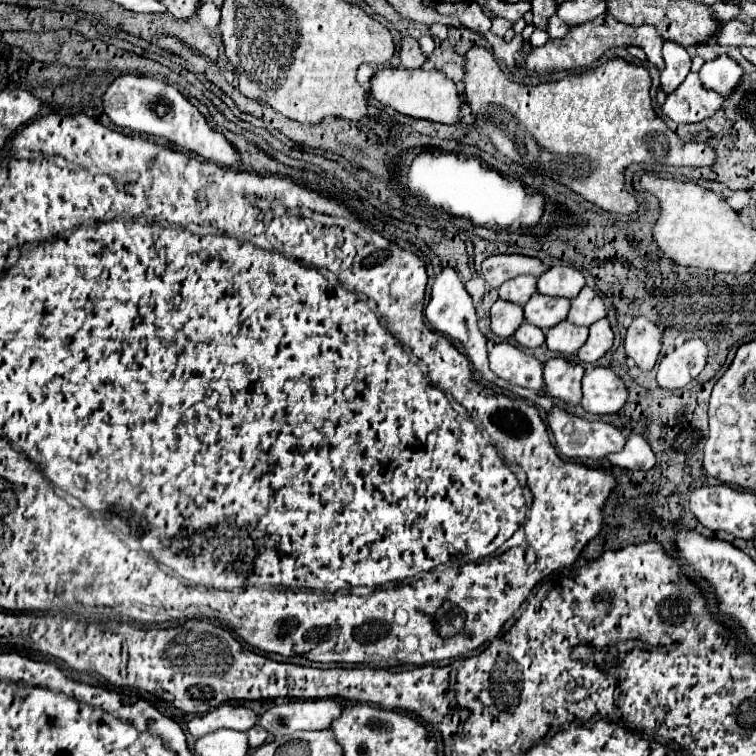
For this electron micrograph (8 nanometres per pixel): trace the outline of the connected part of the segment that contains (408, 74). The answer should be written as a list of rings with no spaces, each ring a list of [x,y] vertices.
[[[380,69],[372,77],[372,97],[376,97],[382,105],[392,107],[394,111],[414,117],[414,119],[428,119],[434,123],[456,125],[460,121],[460,105],[462,99],[458,97],[458,89],[452,79],[448,79],[438,69]]]

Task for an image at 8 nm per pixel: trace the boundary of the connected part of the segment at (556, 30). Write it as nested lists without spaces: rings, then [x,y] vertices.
[[[557,15],[552,16],[548,21],[547,32],[552,38],[563,38],[570,29],[570,25],[566,24]]]

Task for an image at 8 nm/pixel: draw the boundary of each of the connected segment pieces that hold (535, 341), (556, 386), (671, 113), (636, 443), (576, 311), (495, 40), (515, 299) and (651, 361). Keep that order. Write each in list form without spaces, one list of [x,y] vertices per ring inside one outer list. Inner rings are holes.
[[[524,321],[524,323],[518,327],[518,331],[514,333],[514,337],[516,337],[516,341],[518,341],[522,347],[536,349],[536,347],[544,345],[544,337],[546,337],[546,335],[544,335],[544,331],[542,331],[540,327]]]
[[[562,357],[550,359],[544,365],[546,391],[556,399],[576,405],[582,399],[582,389],[580,389],[582,375],[584,375],[584,367],[580,363],[572,365],[570,361]]]
[[[688,73],[684,83],[668,95],[662,111],[676,123],[700,123],[720,111],[724,97],[702,87],[698,73]]]
[[[630,435],[626,439],[626,445],[620,453],[610,453],[608,461],[612,465],[618,465],[622,469],[642,469],[642,471],[648,471],[654,467],[656,463],[656,457],[648,445],[648,441],[642,437],[642,435]]]
[[[584,287],[580,291],[580,295],[576,299],[572,299],[568,321],[572,321],[574,325],[590,327],[592,323],[596,323],[604,317],[606,317],[604,301],[590,287]]]
[[[488,31],[488,33],[480,33],[484,39],[488,39],[488,43],[492,45],[492,49],[494,49],[494,53],[496,53],[496,57],[498,59],[502,59],[504,63],[506,63],[506,67],[514,67],[516,65],[516,61],[514,61],[514,55],[516,53],[522,53],[522,35],[514,35],[514,39],[510,41],[510,43],[506,43],[502,37],[498,37],[498,35],[494,35],[492,31]]]
[[[532,275],[514,277],[506,281],[498,291],[500,291],[500,297],[506,301],[512,301],[516,305],[526,305],[528,299],[536,293],[536,277]]]
[[[636,317],[626,331],[624,347],[626,355],[632,357],[642,371],[650,371],[656,365],[662,347],[662,333],[646,317]]]

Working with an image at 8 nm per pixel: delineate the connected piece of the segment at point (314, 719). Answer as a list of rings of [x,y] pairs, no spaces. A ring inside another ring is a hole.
[[[334,699],[294,701],[268,709],[260,717],[260,725],[274,737],[290,735],[298,729],[330,729],[342,709],[344,707]]]

